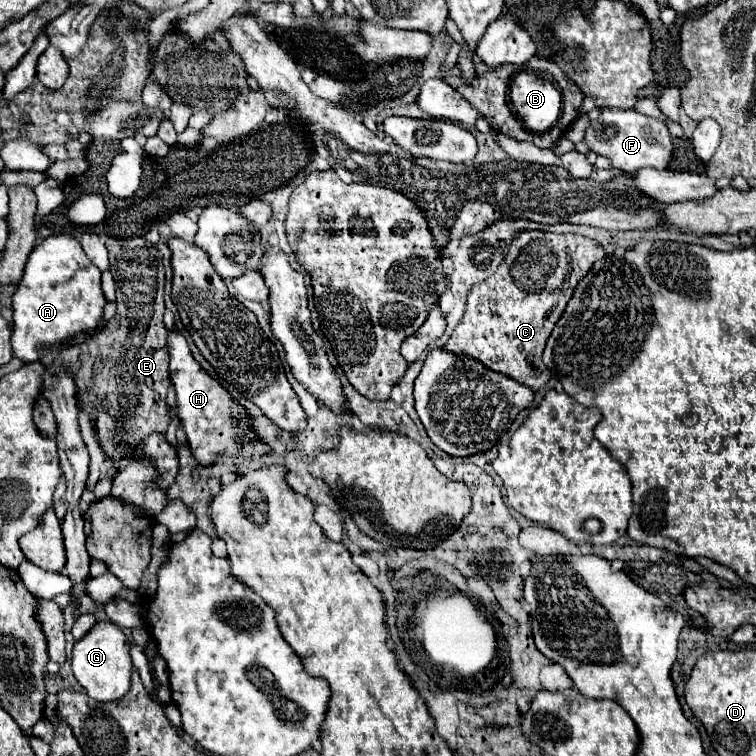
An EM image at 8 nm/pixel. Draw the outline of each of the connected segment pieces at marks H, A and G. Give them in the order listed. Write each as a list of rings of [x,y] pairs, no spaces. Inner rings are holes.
[[[168,329],[168,355],[170,355],[170,379],[176,389],[176,403],[178,403],[178,417],[186,429],[186,439],[190,449],[200,465],[210,465],[216,461],[216,453],[236,453],[236,455],[250,455],[250,453],[266,453],[268,447],[256,443],[256,437],[250,431],[248,417],[242,405],[238,405],[228,391],[214,381],[192,357],[188,343],[182,333]]]
[[[72,235],[46,237],[32,249],[12,297],[14,355],[24,363],[32,363],[38,359],[38,349],[42,345],[56,345],[80,331],[96,329],[104,305],[106,299],[100,287],[100,269],[90,263],[80,241]]]
[[[110,621],[96,623],[84,639],[74,645],[72,651],[72,673],[76,681],[84,687],[84,691],[102,703],[122,699],[130,689],[130,675],[132,675],[132,659],[130,659],[130,645],[122,629]]]

